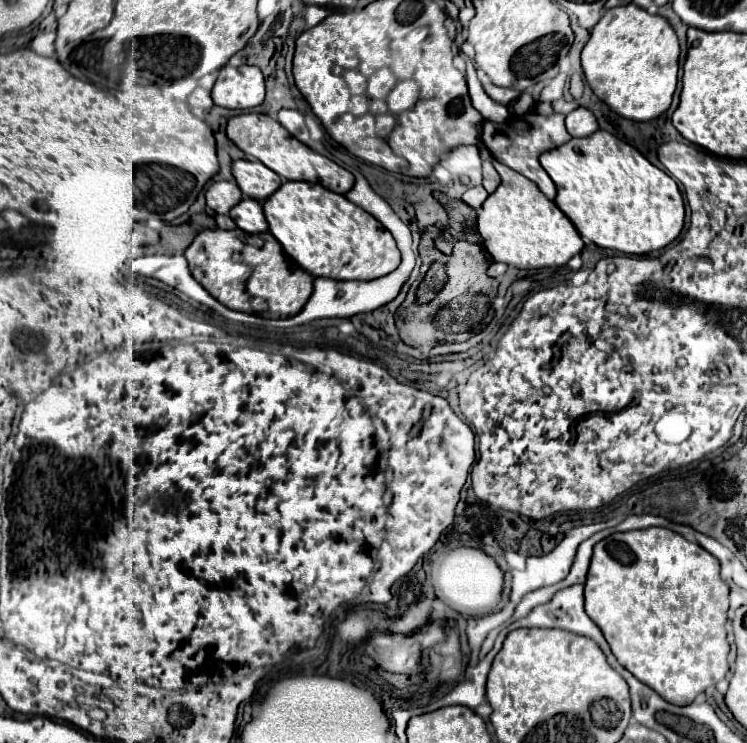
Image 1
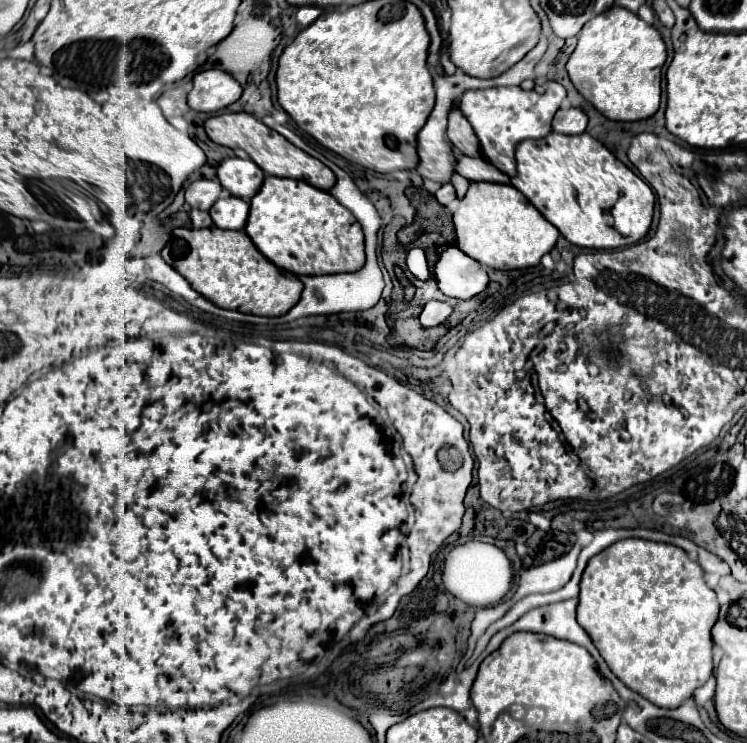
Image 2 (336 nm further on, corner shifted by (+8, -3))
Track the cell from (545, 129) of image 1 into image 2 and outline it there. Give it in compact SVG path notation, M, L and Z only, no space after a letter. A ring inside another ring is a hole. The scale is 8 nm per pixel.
M550 82L546 94L540 96L534 90L522 90L520 86L506 86L506 88L492 88L492 90L470 90L464 94L460 102L460 112L472 124L484 158L494 164L498 170L508 174L510 178L516 174L516 160L514 150L522 140L530 138L544 138L552 132L552 118L560 108L566 90L558 82Z

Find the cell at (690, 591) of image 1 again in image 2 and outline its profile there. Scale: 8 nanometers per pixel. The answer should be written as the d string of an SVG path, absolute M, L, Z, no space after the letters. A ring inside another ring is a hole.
M626 538L626 540L618 540L616 544L608 546L606 550L602 550L600 554L592 556L588 560L588 566L582 574L582 582L580 582L580 604L578 604L578 622L580 626L588 632L588 636L592 638L594 646L598 648L600 656L606 660L606 664L610 666L610 670L632 690L636 690L638 694L644 694L644 698L656 702L656 706L680 706L684 700L688 700L692 696L692 692L696 688L700 688L702 684L706 684L706 680L712 676L712 636L710 630L716 624L718 618L718 602L716 602L716 592L708 588L708 584L704 582L704 570L698 562L690 560L688 554L674 546L674 544L664 544L664 542L652 542L652 540L642 540L642 538Z

